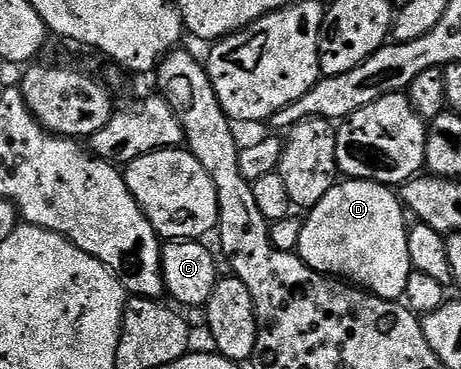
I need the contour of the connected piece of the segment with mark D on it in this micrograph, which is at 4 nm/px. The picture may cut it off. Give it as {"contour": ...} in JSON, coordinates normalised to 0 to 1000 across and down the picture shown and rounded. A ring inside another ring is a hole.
{"contour":[[[753,482],[729,493],[722,515],[714,515],[714,526],[705,526],[705,537],[696,537],[696,547],[688,547],[688,558],[664,577],[644,691],[683,737],[733,753],[768,778],[785,780],[790,791],[805,791],[811,802],[872,816],[879,764],[887,764],[887,743],[896,734],[883,642],[887,596],[868,534],[848,520],[855,518],[842,501],[807,488]]]}

